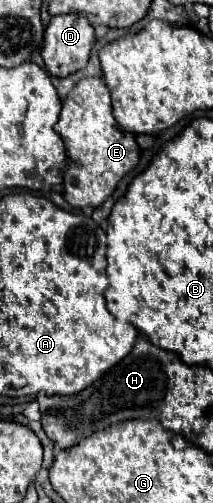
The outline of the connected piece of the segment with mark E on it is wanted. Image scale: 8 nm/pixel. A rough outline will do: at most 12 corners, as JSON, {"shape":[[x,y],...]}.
{"shape":[[82,78],[54,130],[70,154],[64,198],[102,206],[140,164],[102,78]]}

